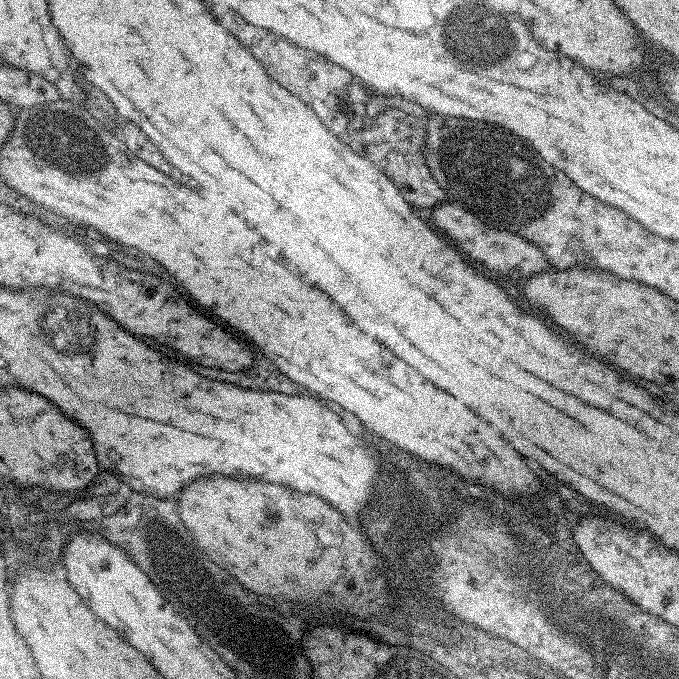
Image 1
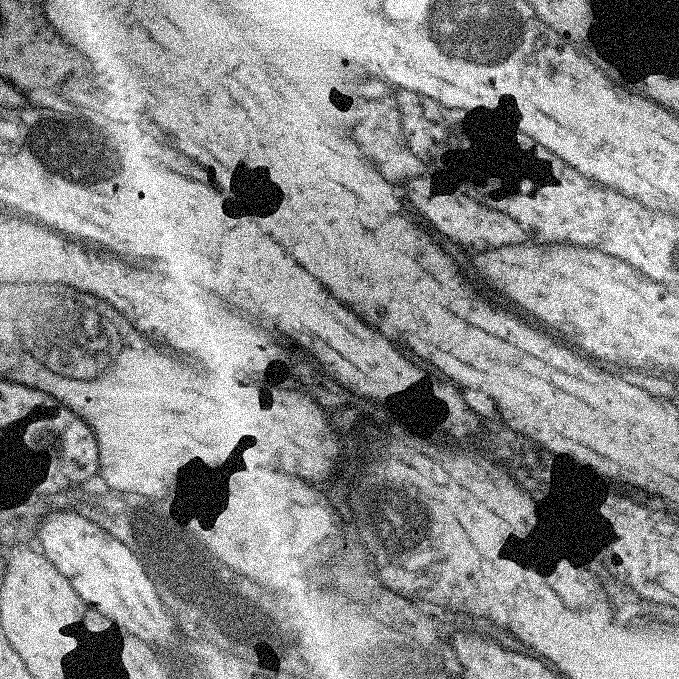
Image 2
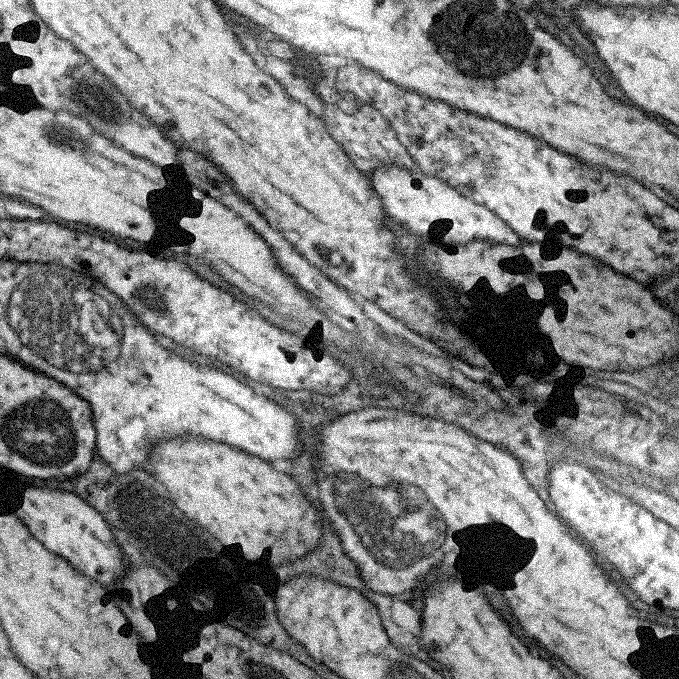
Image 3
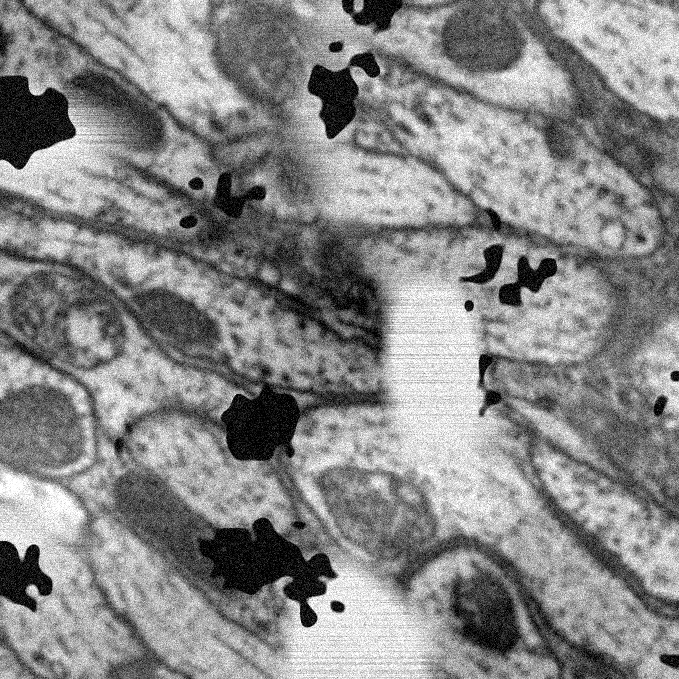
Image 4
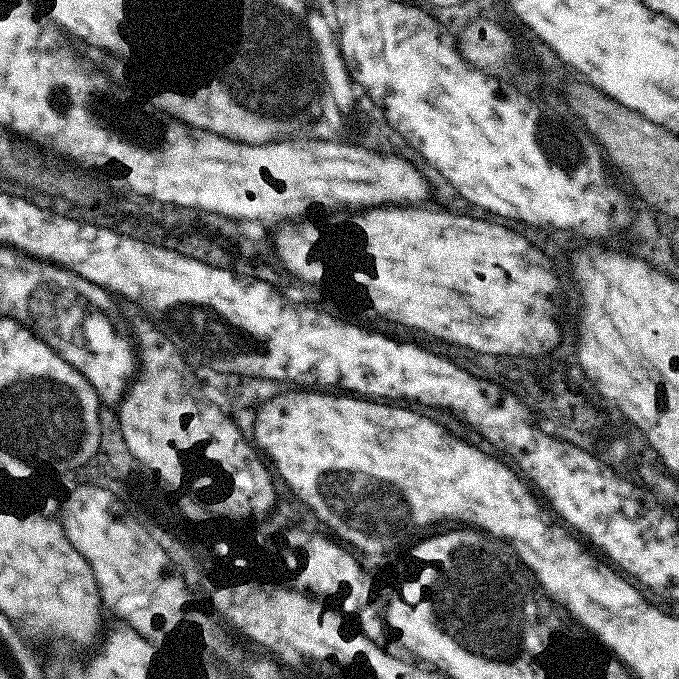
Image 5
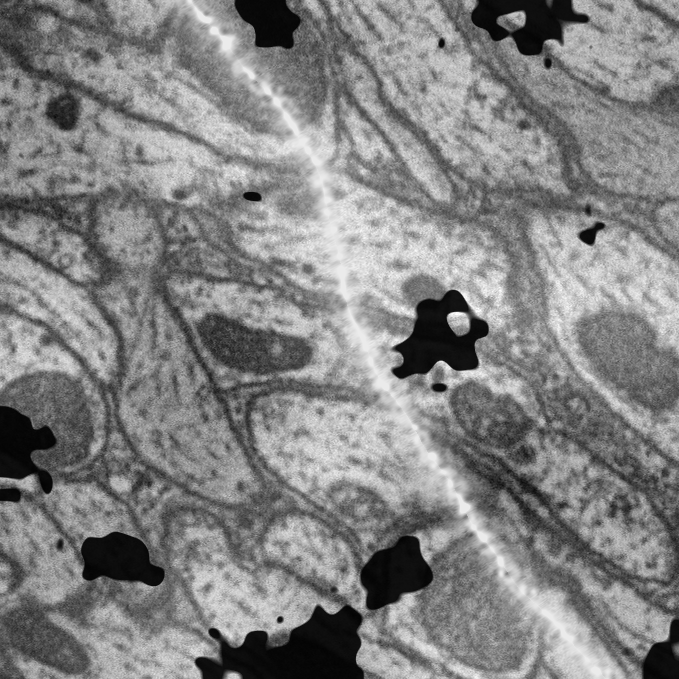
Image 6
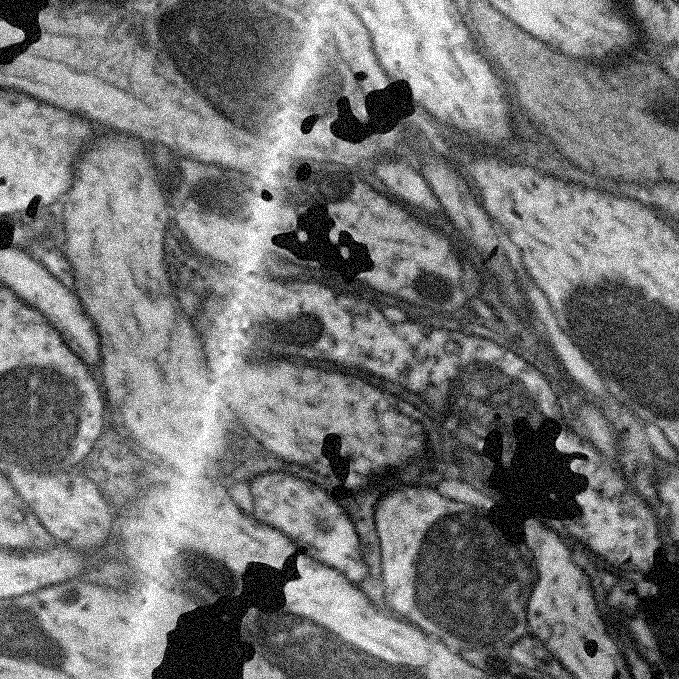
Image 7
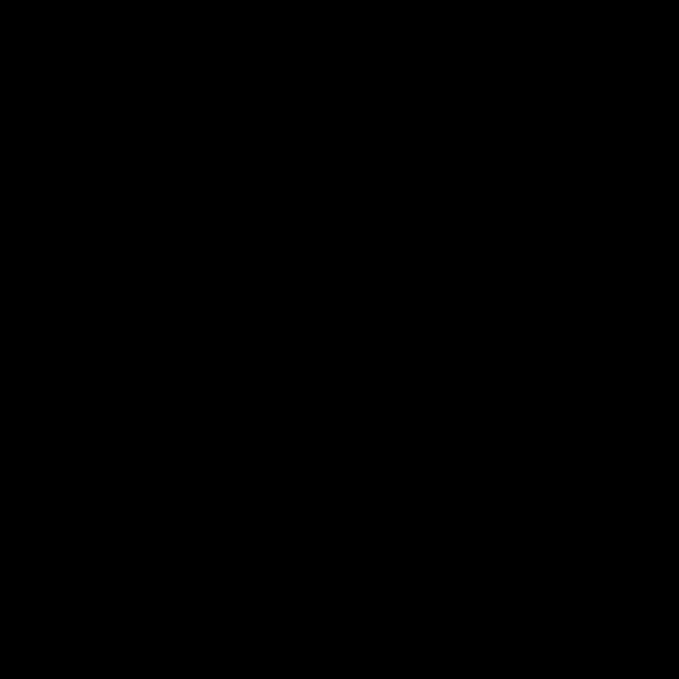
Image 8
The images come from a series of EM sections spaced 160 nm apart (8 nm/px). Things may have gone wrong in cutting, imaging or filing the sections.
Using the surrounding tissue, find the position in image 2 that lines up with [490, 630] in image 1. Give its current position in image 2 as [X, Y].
[486, 620]

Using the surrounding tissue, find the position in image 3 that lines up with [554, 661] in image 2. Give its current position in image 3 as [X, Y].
[558, 671]

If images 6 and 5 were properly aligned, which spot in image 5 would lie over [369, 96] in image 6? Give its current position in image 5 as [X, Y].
[373, 104]

